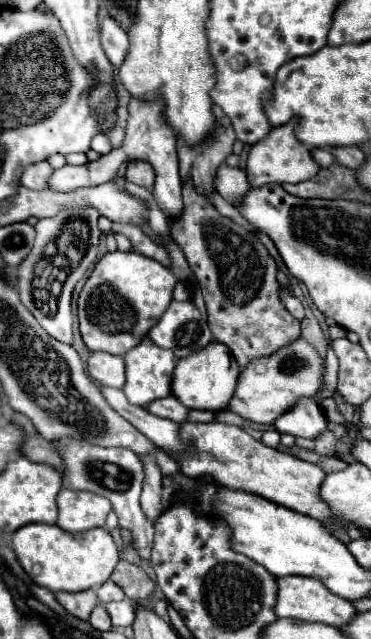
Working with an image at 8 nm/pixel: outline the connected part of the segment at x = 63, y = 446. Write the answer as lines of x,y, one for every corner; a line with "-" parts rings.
57,437
51,441
55,451
63,463
63,487
73,491
91,491
103,495
111,501
113,511
119,517
121,529
127,529
133,539
135,551
151,563
151,547
153,547
153,523
145,517
139,497
141,497
141,483
143,483
143,467
139,457
131,449
123,447
101,447
93,445
85,439
71,439
71,437

